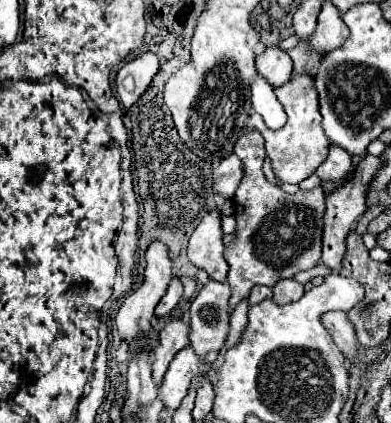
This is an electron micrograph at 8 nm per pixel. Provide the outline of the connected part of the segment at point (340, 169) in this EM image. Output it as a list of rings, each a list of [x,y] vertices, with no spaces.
[[[331,145],[331,151],[327,155],[327,159],[319,165],[319,169],[315,171],[315,175],[325,183],[345,183],[349,179],[349,173],[353,169],[353,161],[351,155],[343,149],[339,149],[337,145]]]

